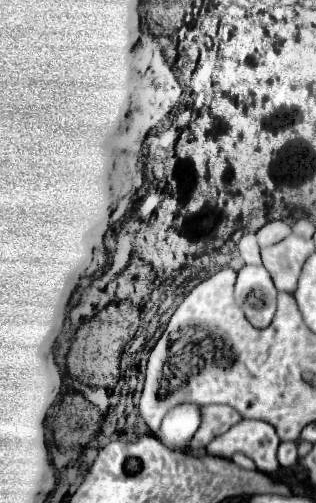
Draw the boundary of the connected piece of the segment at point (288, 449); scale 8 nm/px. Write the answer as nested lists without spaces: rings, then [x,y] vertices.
[[[280,443],[278,445],[278,463],[282,468],[290,468],[296,465],[296,445],[294,443]]]

